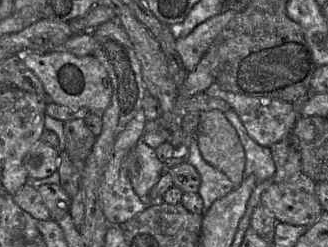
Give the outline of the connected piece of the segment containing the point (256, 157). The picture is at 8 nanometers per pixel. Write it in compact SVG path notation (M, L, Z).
M230 109L224 114L235 128L244 149L244 176L255 176L257 183L272 179L276 168L270 148L259 145L248 135L244 125L234 110Z

